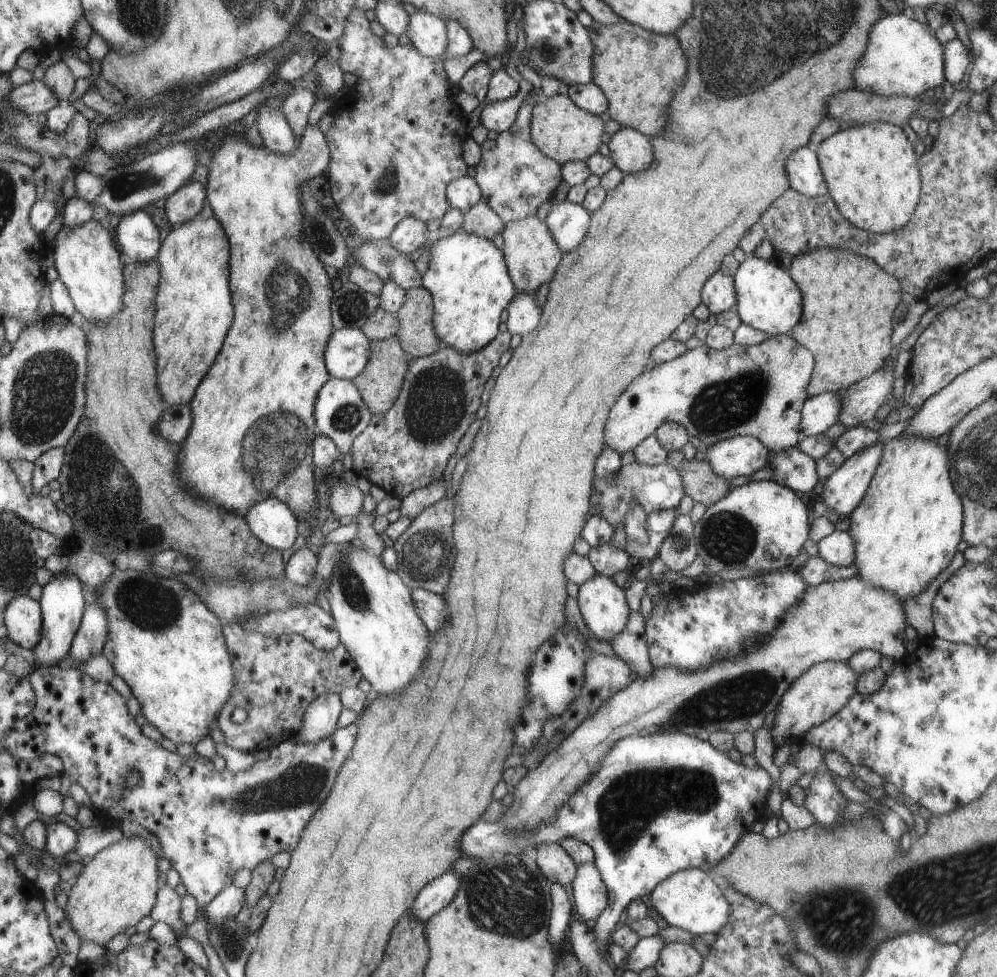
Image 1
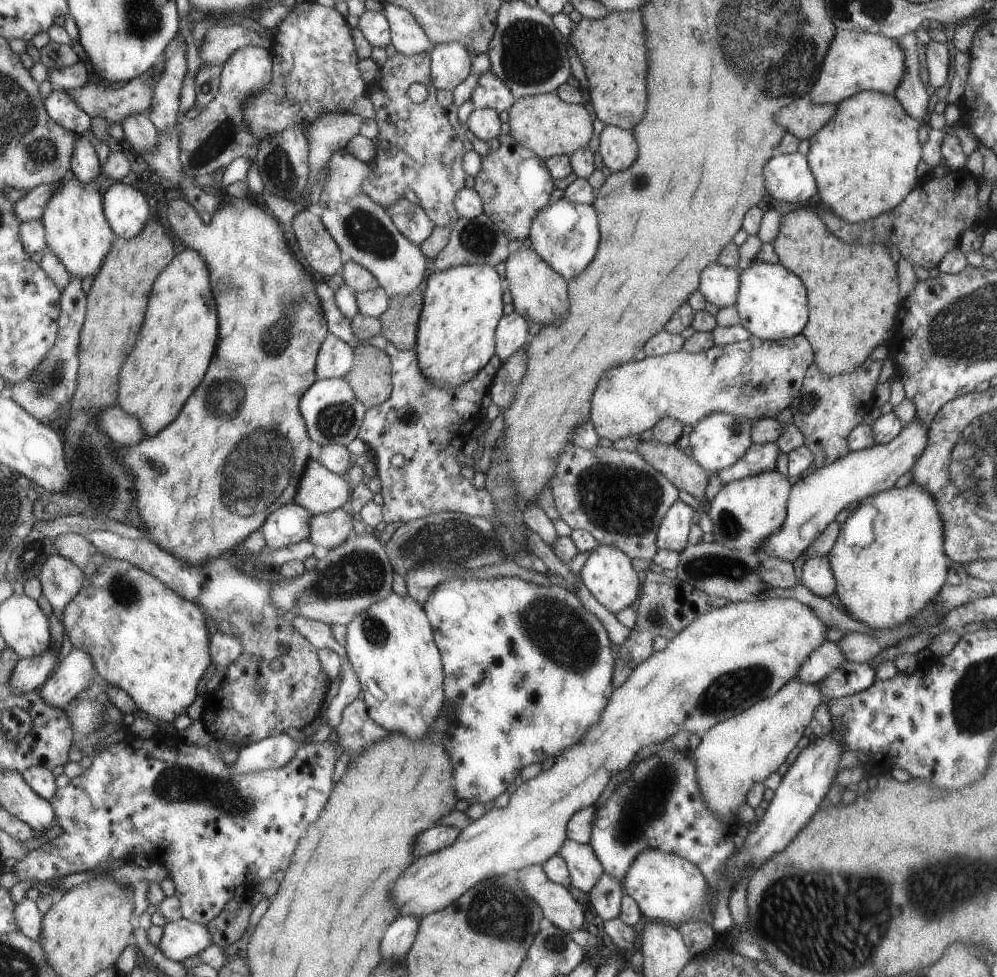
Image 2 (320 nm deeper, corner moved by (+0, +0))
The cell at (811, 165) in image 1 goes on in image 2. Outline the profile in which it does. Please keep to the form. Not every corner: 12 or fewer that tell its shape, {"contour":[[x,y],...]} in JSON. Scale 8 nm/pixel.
{"contour":[[775,154],[763,166],[766,193],[803,202],[818,191],[808,159]]}

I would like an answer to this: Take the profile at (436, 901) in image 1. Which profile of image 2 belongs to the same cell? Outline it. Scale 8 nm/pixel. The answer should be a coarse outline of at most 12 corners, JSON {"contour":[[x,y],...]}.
{"contour":[[399,915],[385,938],[381,956],[403,959],[413,944],[420,919]]}

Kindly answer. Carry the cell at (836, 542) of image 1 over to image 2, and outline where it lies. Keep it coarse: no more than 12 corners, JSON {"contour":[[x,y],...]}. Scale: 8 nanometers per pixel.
{"contour":[[827,556],[807,559],[799,580],[818,597],[834,594]]}

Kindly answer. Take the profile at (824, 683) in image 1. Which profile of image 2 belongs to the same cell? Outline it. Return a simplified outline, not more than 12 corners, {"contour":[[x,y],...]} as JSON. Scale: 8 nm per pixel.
{"contour":[[789,679],[718,722],[690,755],[708,810],[731,818],[823,700]]}

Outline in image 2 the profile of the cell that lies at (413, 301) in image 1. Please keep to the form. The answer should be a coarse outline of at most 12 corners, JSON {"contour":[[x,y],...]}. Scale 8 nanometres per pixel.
{"contour":[[421,291],[389,298],[380,335],[413,350],[423,312]]}

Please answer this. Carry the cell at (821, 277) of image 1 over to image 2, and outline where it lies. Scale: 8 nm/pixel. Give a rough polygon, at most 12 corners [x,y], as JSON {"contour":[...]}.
{"contour":[[784,213],[778,262],[809,286],[813,365],[856,369],[887,338],[897,268],[883,244]]}

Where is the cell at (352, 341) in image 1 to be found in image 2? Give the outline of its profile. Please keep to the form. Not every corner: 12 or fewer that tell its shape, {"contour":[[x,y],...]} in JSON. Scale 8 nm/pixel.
{"contour":[[329,333],[316,356],[316,378],[343,378],[353,348]]}

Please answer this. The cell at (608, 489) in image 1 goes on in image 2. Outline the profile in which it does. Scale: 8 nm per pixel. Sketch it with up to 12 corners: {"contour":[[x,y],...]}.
{"contour":[[566,444],[558,517],[651,562],[676,486],[637,452]]}

